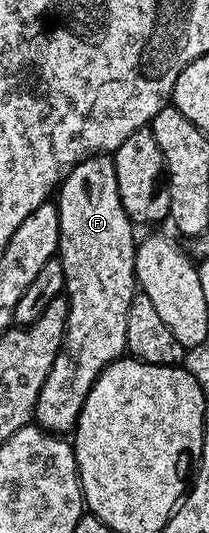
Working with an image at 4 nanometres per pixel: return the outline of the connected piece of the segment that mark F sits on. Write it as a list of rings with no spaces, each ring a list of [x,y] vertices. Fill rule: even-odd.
[[[108,154],[93,155],[90,159],[83,160],[82,163],[76,163],[67,173],[67,177],[62,179],[61,186],[55,195],[55,206],[59,213],[59,245],[57,246],[57,255],[63,265],[63,277],[65,278],[64,294],[69,300],[69,320],[65,330],[65,340],[61,342],[59,353],[55,357],[55,365],[51,365],[51,373],[47,373],[47,381],[43,381],[43,389],[39,389],[39,401],[37,402],[37,413],[35,416],[36,426],[45,431],[54,433],[69,433],[77,426],[77,418],[83,409],[83,401],[87,401],[87,393],[91,393],[91,385],[111,365],[116,359],[122,358],[127,351],[127,309],[131,309],[131,301],[135,292],[138,290],[137,270],[133,267],[133,262],[137,256],[138,236],[133,236],[135,224],[132,219],[127,217],[123,205],[119,201],[119,181],[115,181],[115,165]]]

